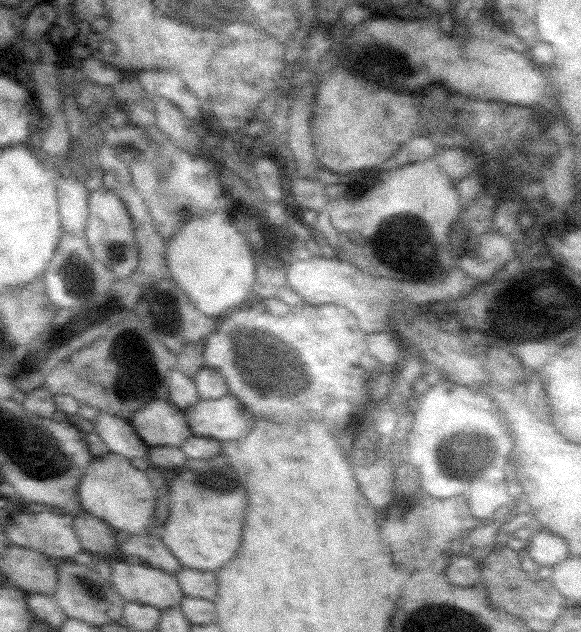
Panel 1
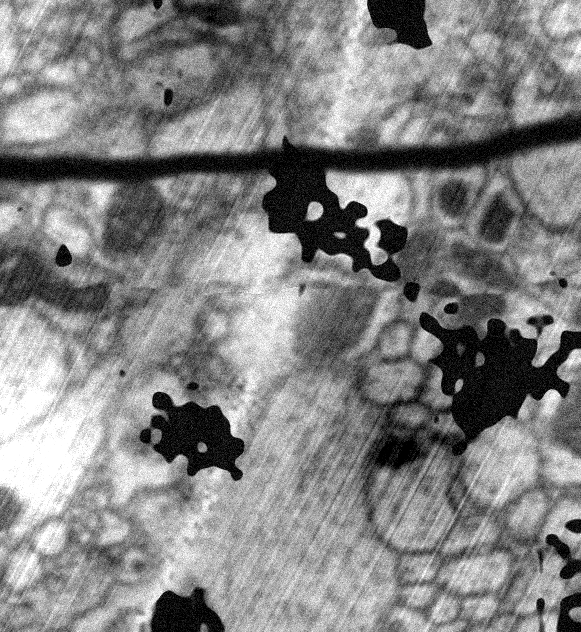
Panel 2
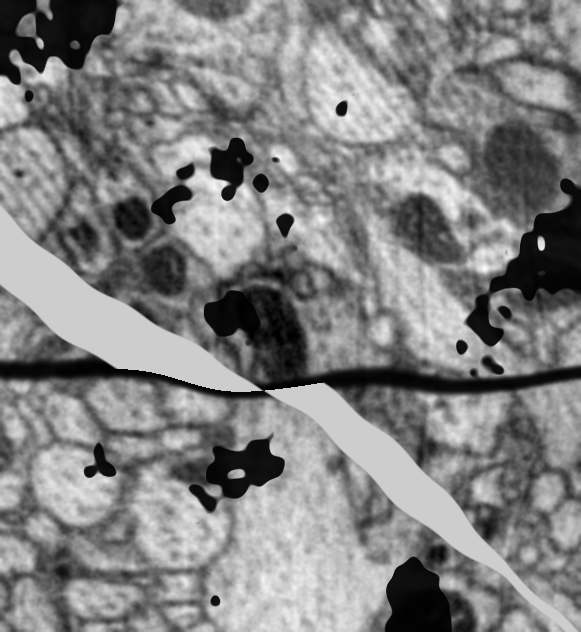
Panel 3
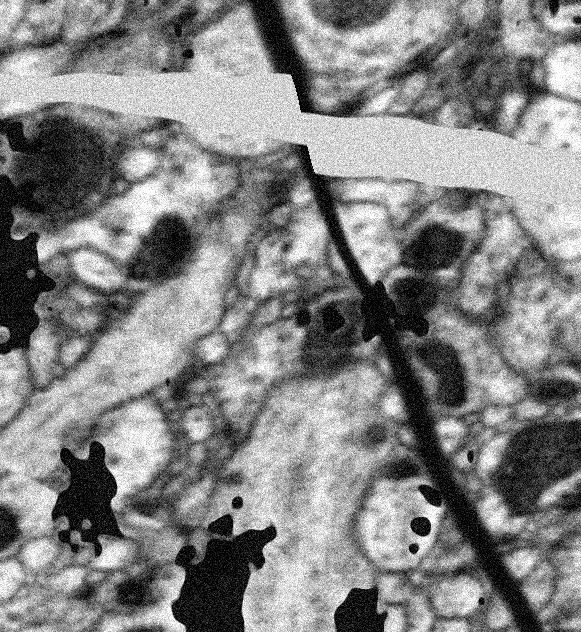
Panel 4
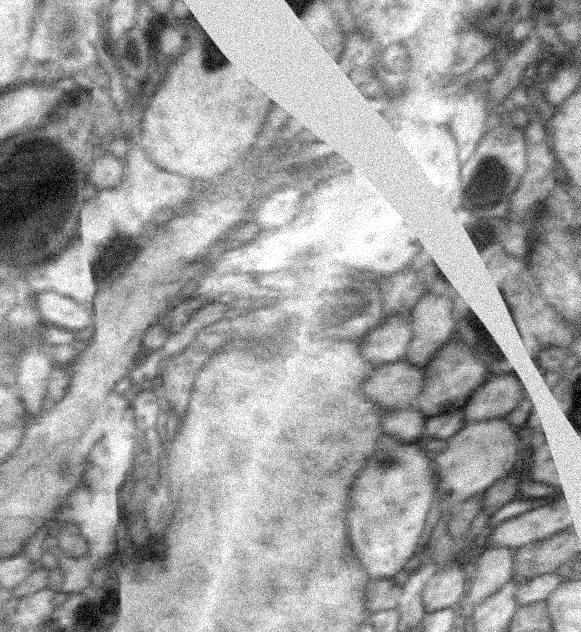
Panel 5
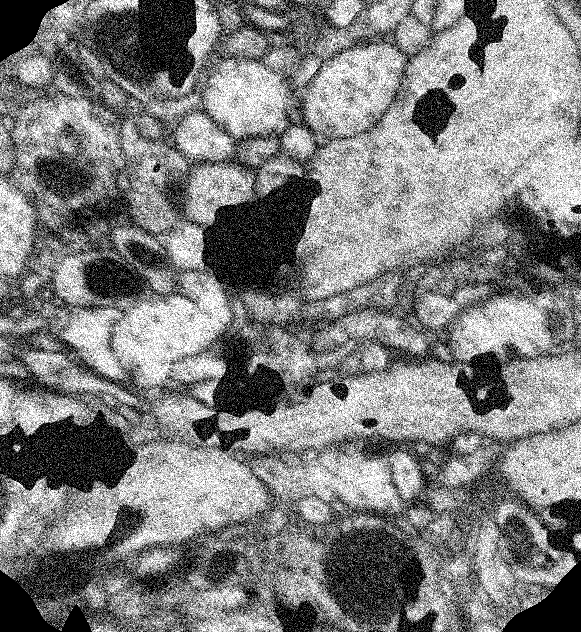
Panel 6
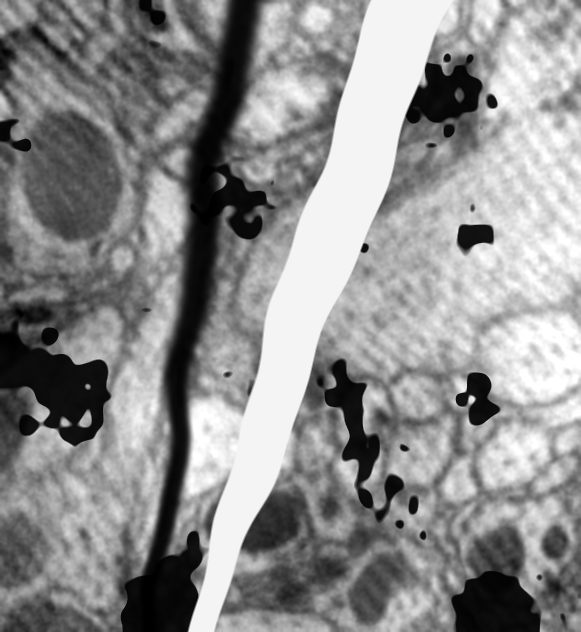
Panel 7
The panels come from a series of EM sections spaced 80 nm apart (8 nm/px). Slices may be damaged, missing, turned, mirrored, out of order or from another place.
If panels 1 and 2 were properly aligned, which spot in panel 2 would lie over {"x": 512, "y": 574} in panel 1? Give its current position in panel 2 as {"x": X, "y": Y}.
{"x": 81, "y": 571}

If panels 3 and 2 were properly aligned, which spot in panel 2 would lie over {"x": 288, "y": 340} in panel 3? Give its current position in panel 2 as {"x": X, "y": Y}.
{"x": 325, "y": 312}

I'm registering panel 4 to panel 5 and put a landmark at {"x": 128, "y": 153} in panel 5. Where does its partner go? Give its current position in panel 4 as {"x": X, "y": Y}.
{"x": 165, "y": 141}

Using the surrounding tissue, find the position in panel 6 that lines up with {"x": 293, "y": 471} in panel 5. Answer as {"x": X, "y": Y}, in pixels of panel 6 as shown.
{"x": 392, "y": 160}

